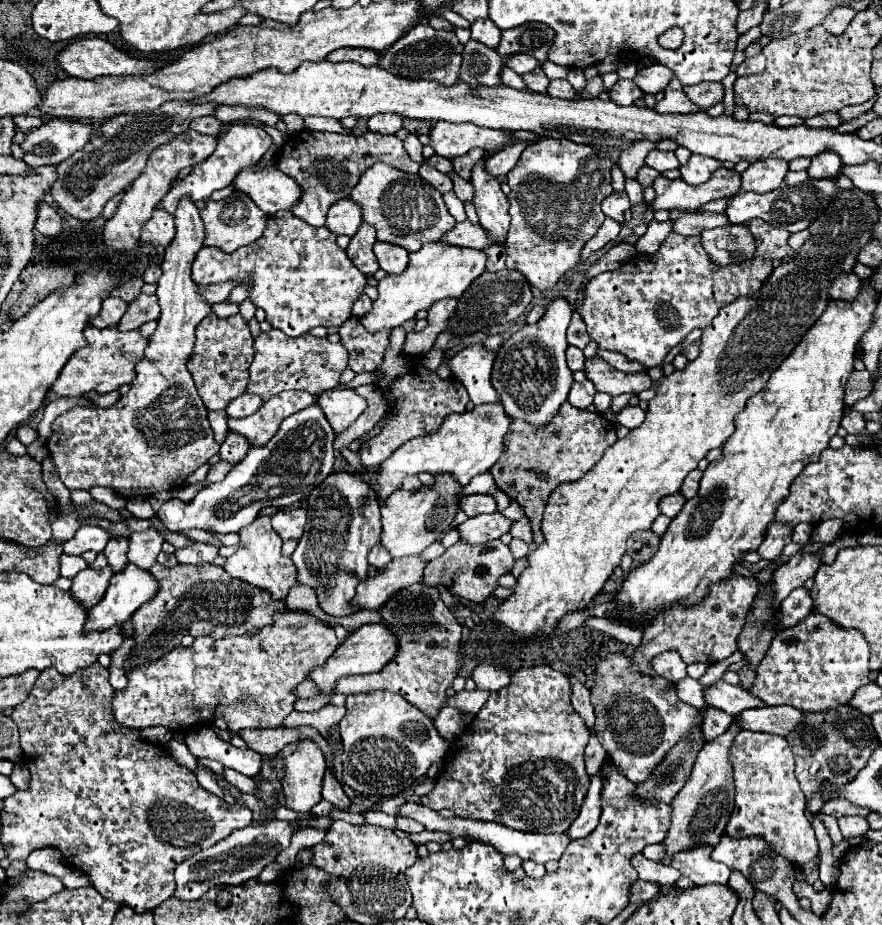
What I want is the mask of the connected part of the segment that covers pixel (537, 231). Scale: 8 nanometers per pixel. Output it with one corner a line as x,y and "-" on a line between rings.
538,138
534,144
530,144
526,152
522,152
516,168
508,172
508,186
512,188
508,194
508,214
512,218
512,226
506,242
506,266
524,274
526,280
542,292
556,286
556,282
570,268
578,266
584,244
598,232
604,222
600,202
612,194
610,168
612,160
608,158
606,150
594,146
576,144
566,138

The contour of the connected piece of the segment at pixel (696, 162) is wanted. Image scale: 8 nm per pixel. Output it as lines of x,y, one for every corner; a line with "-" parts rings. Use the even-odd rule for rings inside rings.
694,154
694,156
690,156
690,160
686,164
680,166
680,178
686,184
702,184
712,176
712,172
716,168
720,168
718,160

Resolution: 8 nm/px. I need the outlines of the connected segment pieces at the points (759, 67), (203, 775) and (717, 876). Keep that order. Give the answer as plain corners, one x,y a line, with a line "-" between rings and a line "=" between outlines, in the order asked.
760,52
752,58
746,58
738,68
736,68
736,76
750,76
750,74
758,74
766,70
766,56
=
198,766
198,770
196,770
196,778
198,778
198,782
200,782
208,792
212,792
212,794
218,796
220,800
224,800
224,792
222,792
222,788
216,784
216,780
214,780
214,772
212,772
210,768
=
696,846
686,852
672,854
670,866
682,876
688,876
696,886
702,884
728,884
730,868
710,858
712,846

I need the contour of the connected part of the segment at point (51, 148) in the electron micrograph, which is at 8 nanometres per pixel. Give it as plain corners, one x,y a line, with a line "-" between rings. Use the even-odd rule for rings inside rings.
52,118
44,126
26,132
24,142
24,162
30,166
60,164
70,154
84,148
86,140
94,136
94,126
90,122
72,122

